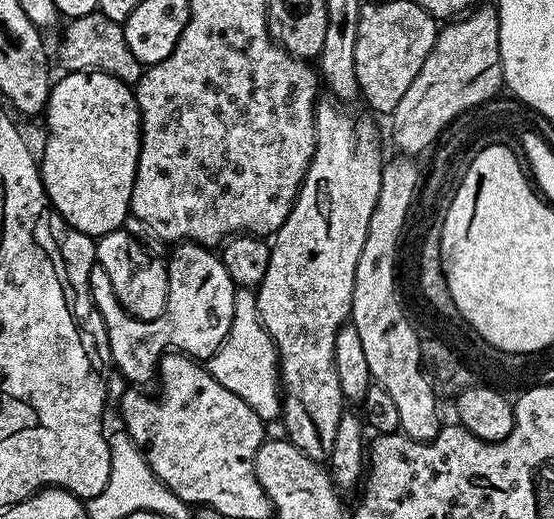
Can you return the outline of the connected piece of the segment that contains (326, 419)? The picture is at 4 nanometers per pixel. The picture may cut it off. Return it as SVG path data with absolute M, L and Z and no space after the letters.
M335 100L320 101L315 107L315 151L313 160L303 177L303 183L299 185L299 194L295 197L295 203L291 206L289 216L285 224L276 230L273 241L270 243L271 255L269 256L269 268L265 268L265 276L259 281L257 287L257 308L259 319L269 332L269 336L275 342L275 348L279 352L279 365L277 378L281 383L283 395L283 413L281 423L287 429L286 437L298 450L305 452L314 462L326 463L333 452L333 440L337 436L337 424L345 412L345 399L341 392L341 384L337 380L337 368L333 360L333 340L337 340L337 332L343 326L348 325L351 317L351 301L353 300L353 284L357 276L357 260L361 260L361 248L365 248L365 236L369 232L369 216L373 216L375 197L381 192L381 176L385 165L385 157L379 150L375 150L375 135L379 130L367 118L354 118L346 105Z

